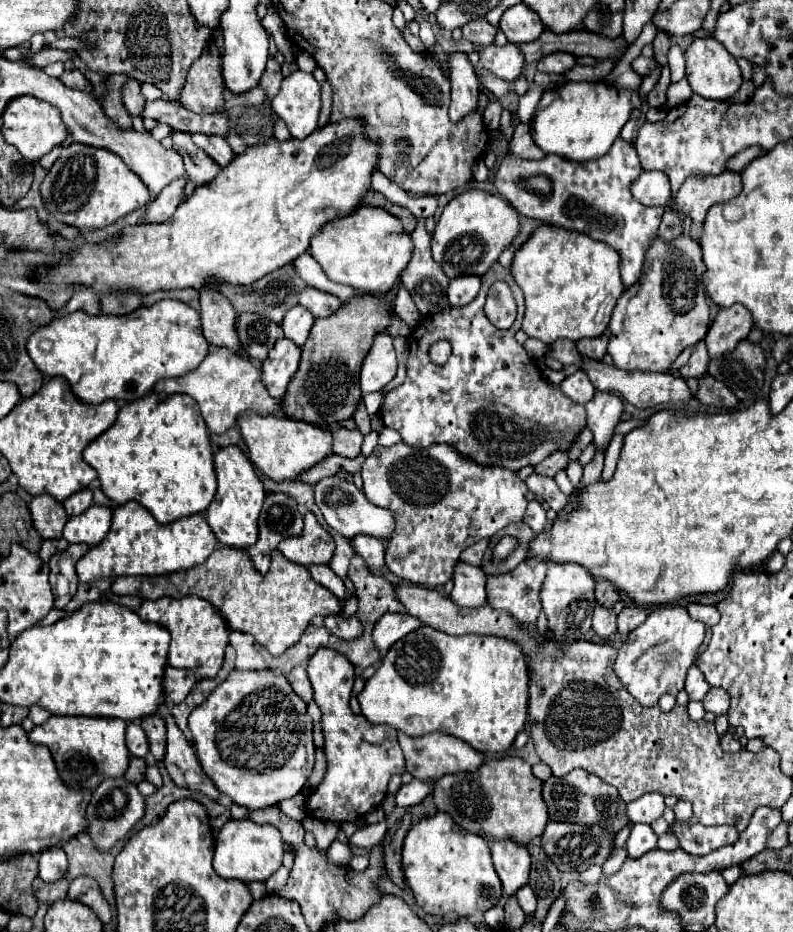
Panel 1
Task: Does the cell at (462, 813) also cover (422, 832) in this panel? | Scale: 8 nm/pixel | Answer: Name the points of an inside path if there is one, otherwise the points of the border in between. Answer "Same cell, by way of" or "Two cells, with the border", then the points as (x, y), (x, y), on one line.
Two cells, with the border (439, 812), (448, 813), (457, 825), (460, 825), (468, 832), (480, 835), (489, 843)

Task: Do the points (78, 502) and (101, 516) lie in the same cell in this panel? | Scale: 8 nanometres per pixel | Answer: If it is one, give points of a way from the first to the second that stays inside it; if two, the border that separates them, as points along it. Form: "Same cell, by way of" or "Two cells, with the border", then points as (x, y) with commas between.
Two cells, with the border (70, 518), (74, 517), (75, 515), (80, 515), (81, 513), (83, 513), (83, 511), (90, 509), (91, 505), (93, 504)

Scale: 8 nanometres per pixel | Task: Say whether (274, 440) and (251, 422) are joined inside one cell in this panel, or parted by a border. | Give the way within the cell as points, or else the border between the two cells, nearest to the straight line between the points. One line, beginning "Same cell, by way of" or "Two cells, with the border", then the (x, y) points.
Same cell, by way of (264, 428)

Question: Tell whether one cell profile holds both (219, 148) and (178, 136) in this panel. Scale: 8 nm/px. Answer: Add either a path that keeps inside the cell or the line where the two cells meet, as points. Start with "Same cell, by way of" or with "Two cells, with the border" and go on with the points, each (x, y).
Two cells, with the border (191, 134), (191, 139), (195, 142), (195, 145), (203, 149), (222, 168)

